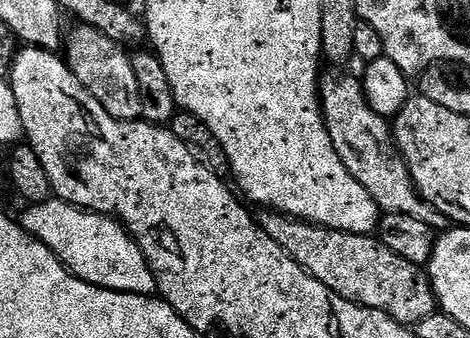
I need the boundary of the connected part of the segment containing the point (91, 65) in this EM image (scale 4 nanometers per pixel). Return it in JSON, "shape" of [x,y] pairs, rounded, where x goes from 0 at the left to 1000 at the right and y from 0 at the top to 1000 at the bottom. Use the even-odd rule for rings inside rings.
{"shape":[[[164,74],[145,95],[134,130],[134,172],[145,186],[151,216],[168,228],[177,263],[236,334],[247,352],[300,352],[304,299],[296,240],[287,240],[287,204],[279,204],[279,163],[260,130],[219,109],[194,80]],[[268,151],[268,154],[266,154]]]}

